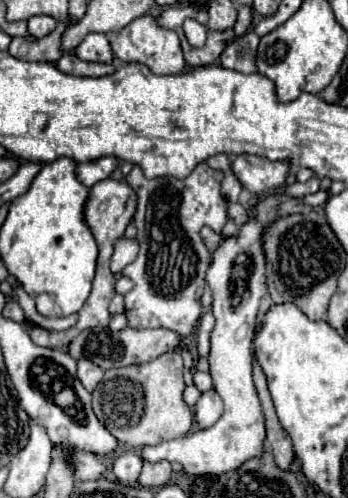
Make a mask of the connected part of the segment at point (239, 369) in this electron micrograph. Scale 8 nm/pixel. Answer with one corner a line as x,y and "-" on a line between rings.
267,194
263,202
249,212
251,222
241,228
237,238
225,238
219,248
213,252
213,262
207,270
207,284
213,292
211,312
215,316
215,328
211,332
211,378
215,392
223,398
225,412
223,416
207,430
189,432
177,440
165,440
157,446
143,446
139,456
151,464
167,460
183,464
187,474
203,476
203,474
223,474
239,468
245,460
253,456
261,456
265,442
265,420
261,412
261,404
257,398
257,390
251,376
251,344
255,336
255,322
259,316
259,304
265,290
265,256
261,232
263,226
271,220
287,214
301,212
305,204
301,198
275,196

